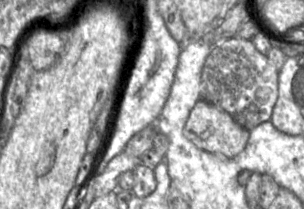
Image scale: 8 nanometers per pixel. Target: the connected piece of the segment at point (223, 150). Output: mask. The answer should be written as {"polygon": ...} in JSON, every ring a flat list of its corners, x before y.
{"polygon":[[199,99,190,111,183,128,183,135,199,149,220,157,234,158,244,150,250,130,238,124,219,107]]}

